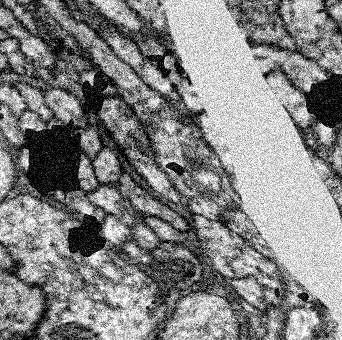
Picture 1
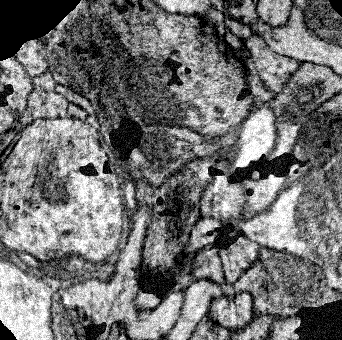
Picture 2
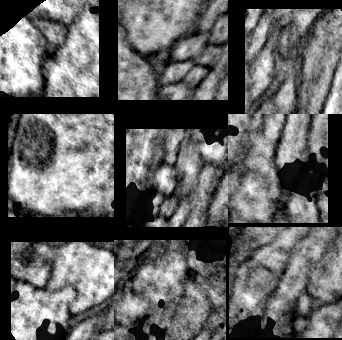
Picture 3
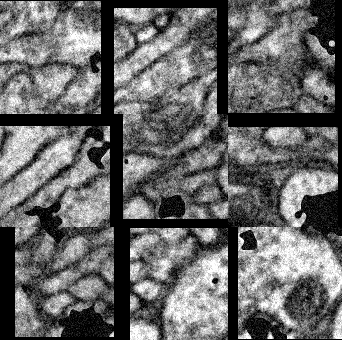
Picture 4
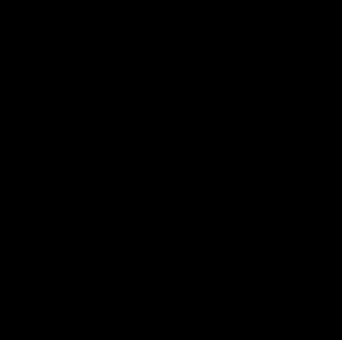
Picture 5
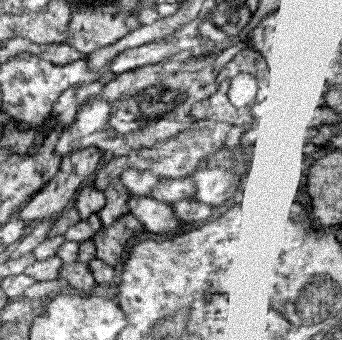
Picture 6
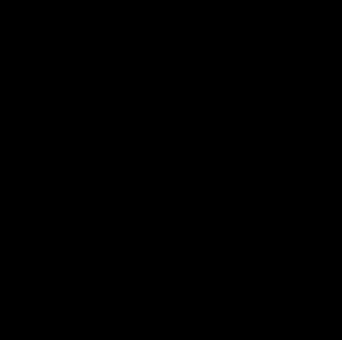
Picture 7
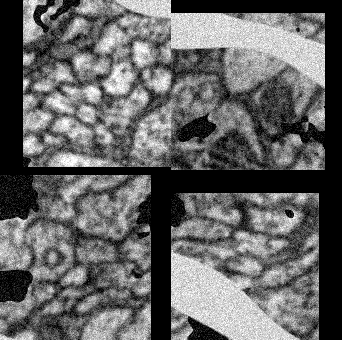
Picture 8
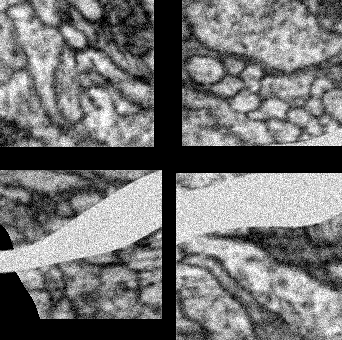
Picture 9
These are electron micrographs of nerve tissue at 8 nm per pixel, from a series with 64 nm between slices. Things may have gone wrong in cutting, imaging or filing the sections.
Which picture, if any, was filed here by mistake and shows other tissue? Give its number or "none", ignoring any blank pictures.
2

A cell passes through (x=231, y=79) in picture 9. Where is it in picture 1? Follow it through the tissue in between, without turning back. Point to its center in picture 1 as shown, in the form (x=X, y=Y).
(x=144, y=237)

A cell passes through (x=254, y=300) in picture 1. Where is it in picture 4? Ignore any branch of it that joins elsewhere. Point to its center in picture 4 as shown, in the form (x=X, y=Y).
(x=283, y=135)

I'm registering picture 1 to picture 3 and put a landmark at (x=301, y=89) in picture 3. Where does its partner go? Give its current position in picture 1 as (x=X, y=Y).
(x=89, y=62)

